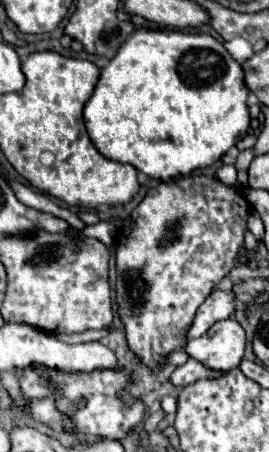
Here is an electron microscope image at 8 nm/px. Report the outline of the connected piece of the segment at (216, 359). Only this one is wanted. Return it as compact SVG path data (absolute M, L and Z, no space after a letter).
M235 318L215 322L203 336L189 340L185 352L205 368L227 372L239 366L245 352L245 330Z

